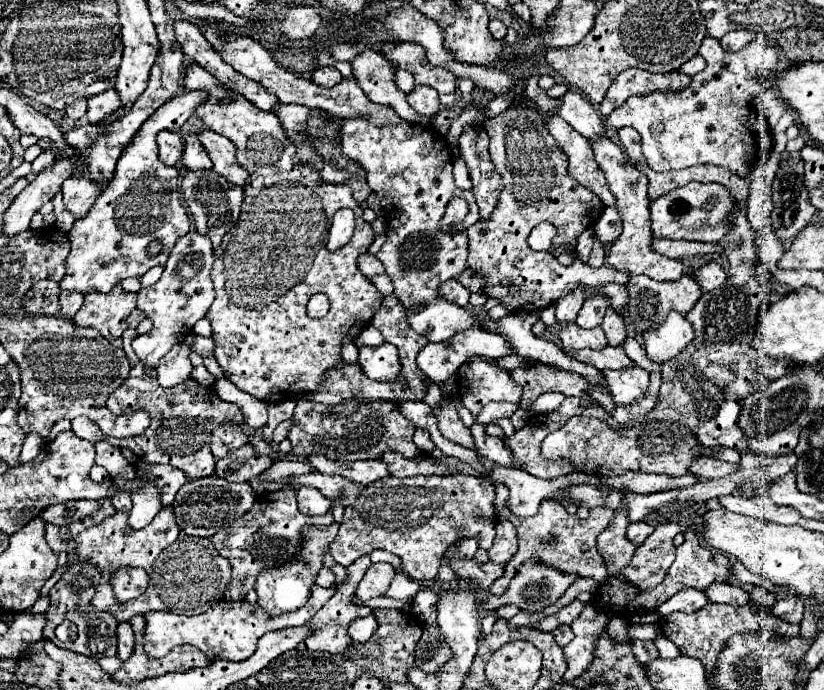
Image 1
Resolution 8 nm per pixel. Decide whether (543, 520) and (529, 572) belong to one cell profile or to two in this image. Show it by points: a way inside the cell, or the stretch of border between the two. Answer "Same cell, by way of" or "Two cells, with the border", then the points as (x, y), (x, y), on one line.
Two cells, with the border (508, 590), (508, 585), (511, 583), (514, 575), (516, 575), (517, 568), (525, 562), (544, 562), (547, 566), (558, 569), (558, 571)

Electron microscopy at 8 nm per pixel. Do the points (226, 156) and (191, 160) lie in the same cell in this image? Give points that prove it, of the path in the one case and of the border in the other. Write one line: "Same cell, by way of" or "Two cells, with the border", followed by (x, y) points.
Two cells, with the border (195, 133), (198, 135), (202, 147), (204, 147), (209, 158), (212, 160), (213, 168)

